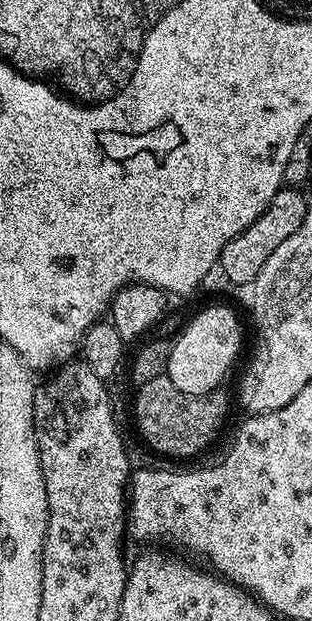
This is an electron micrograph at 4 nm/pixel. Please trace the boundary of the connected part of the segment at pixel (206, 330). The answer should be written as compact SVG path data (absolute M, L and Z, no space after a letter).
M206 307L199 315L194 315L190 319L190 324L178 335L178 340L170 343L170 356L166 366L166 375L180 389L180 393L185 395L209 395L212 391L217 391L223 386L226 374L234 367L234 362L238 359L238 354L242 351L242 327L238 324L238 319L234 316L234 311L230 307Z

